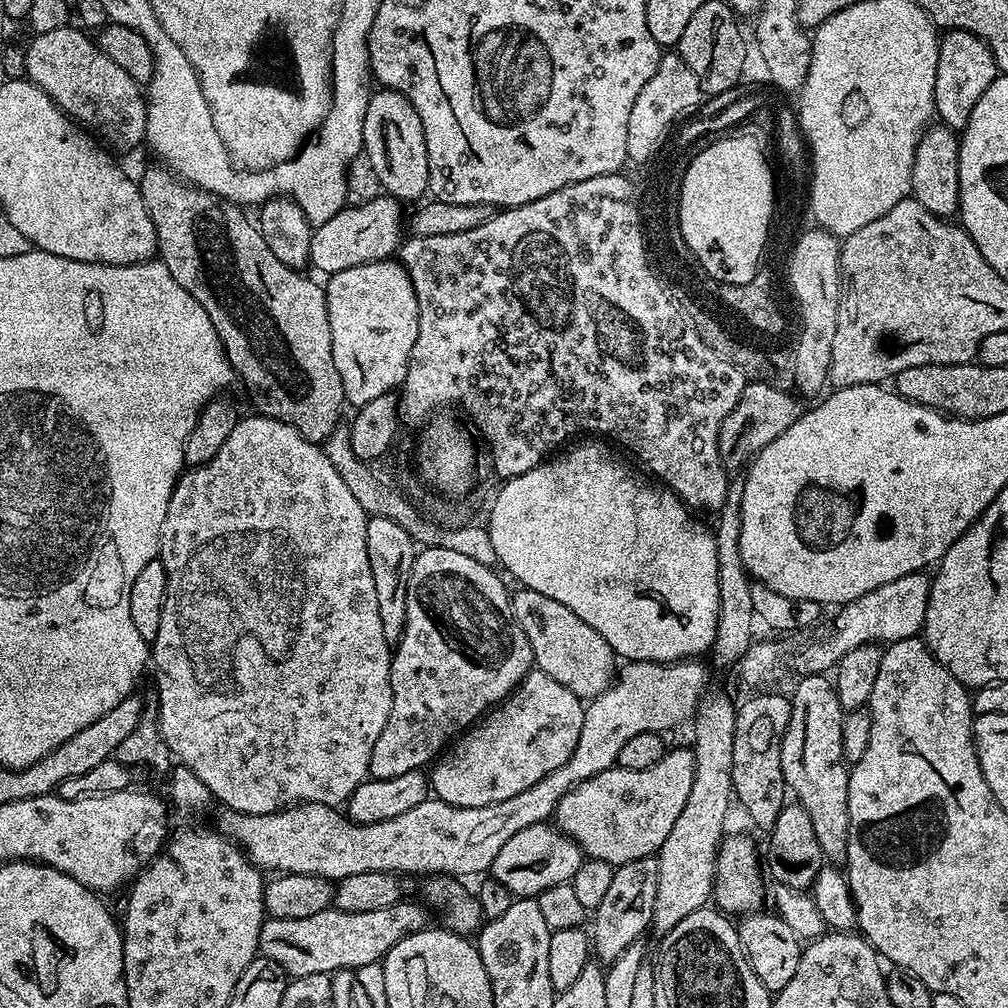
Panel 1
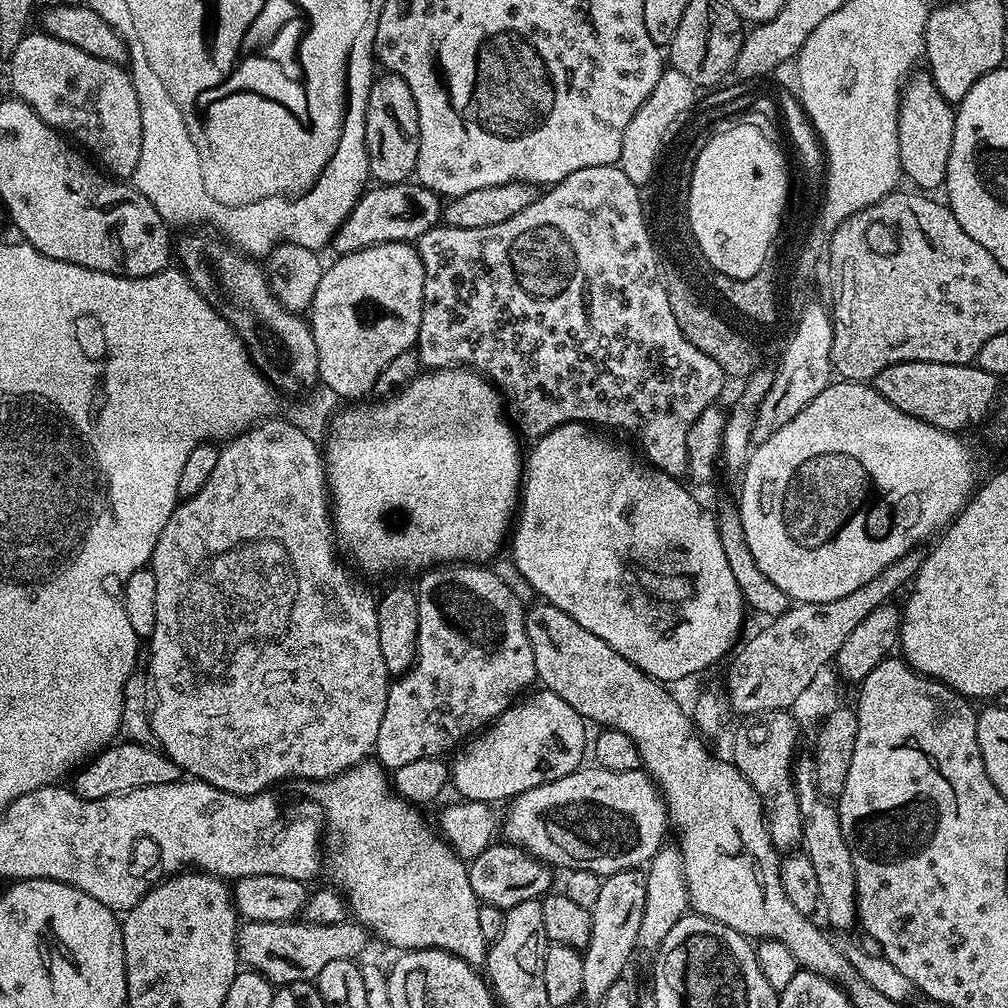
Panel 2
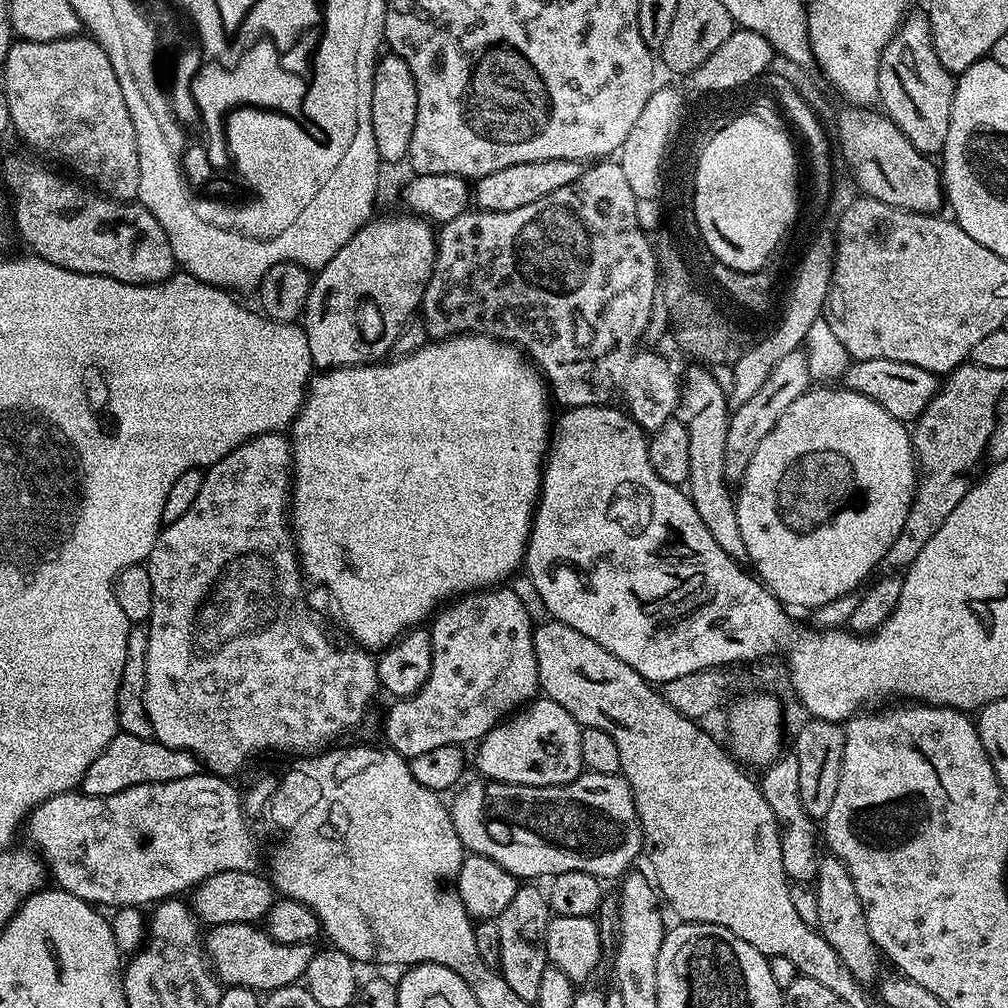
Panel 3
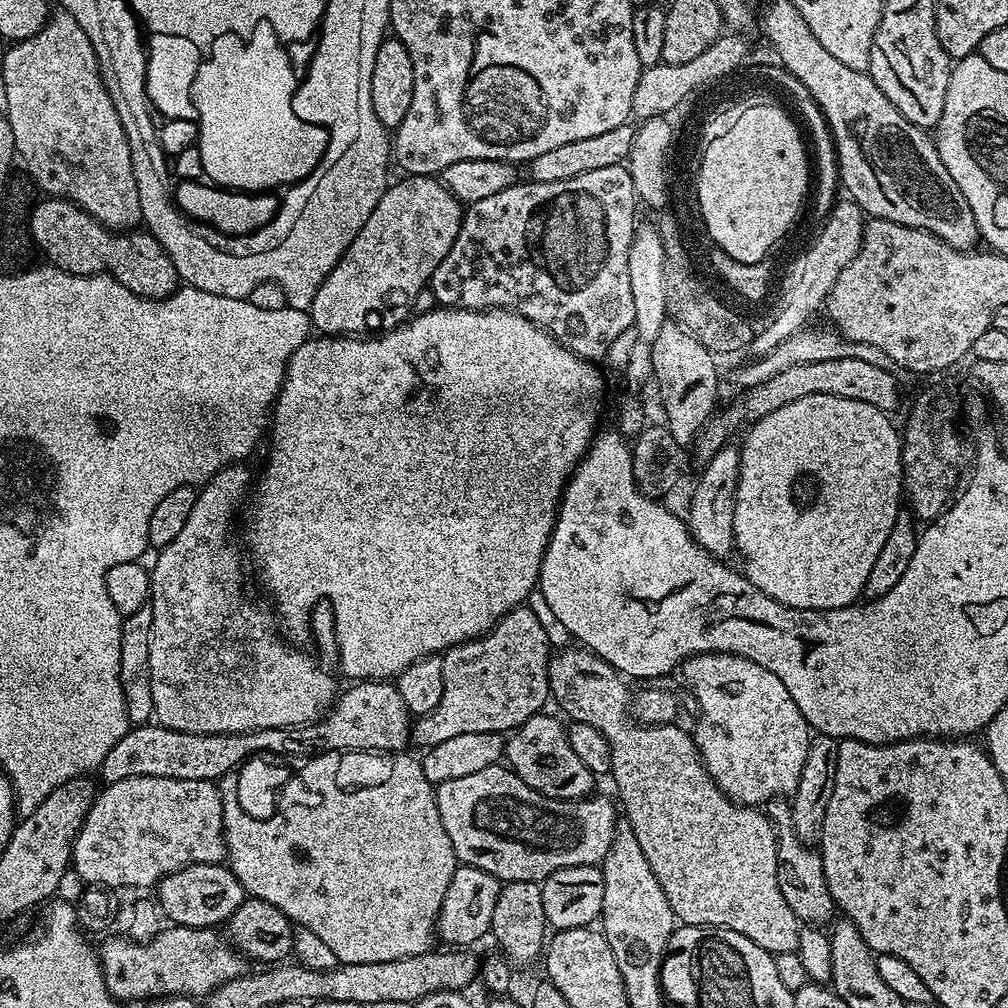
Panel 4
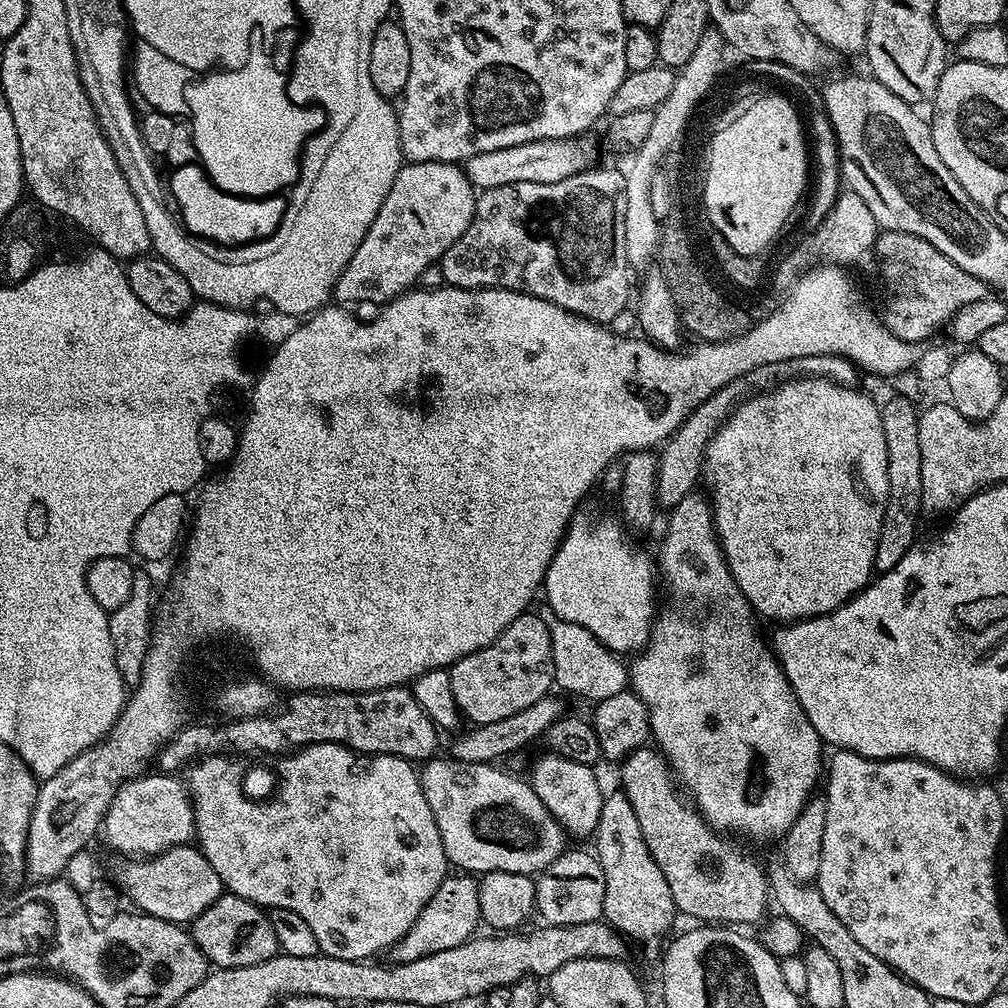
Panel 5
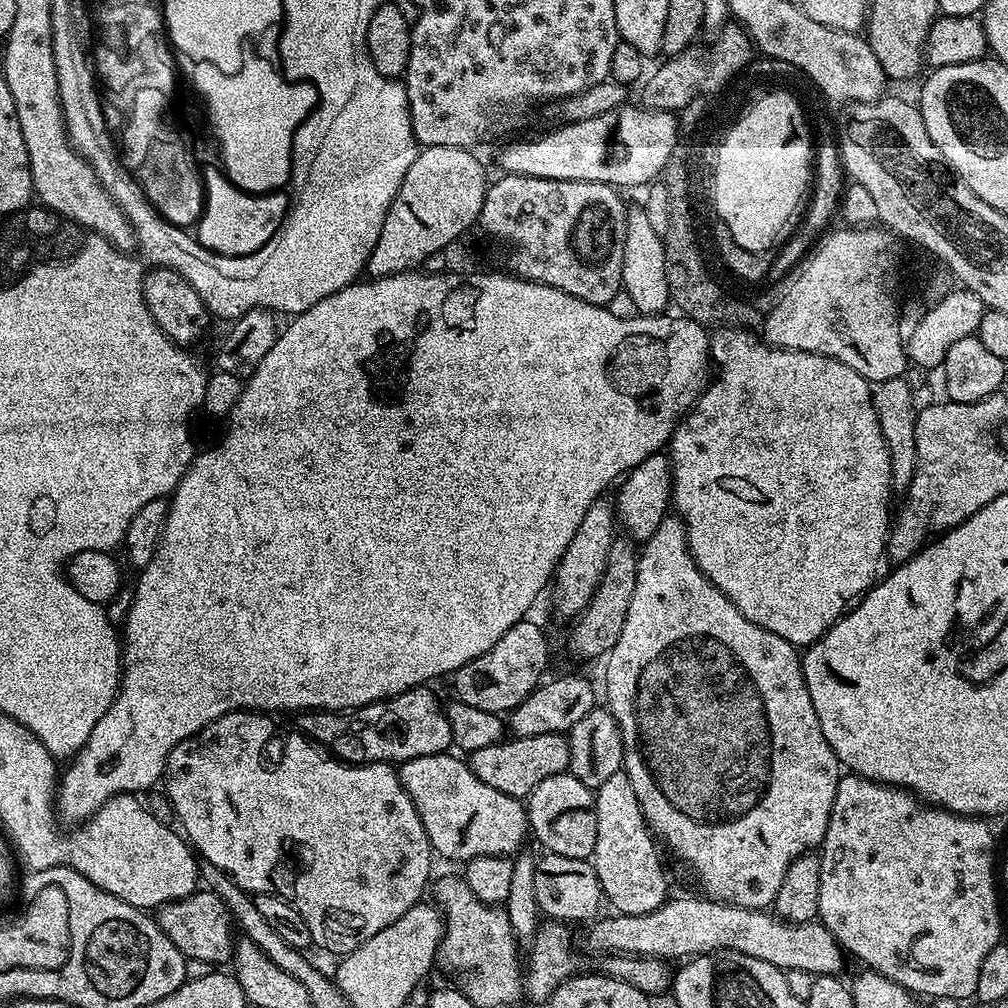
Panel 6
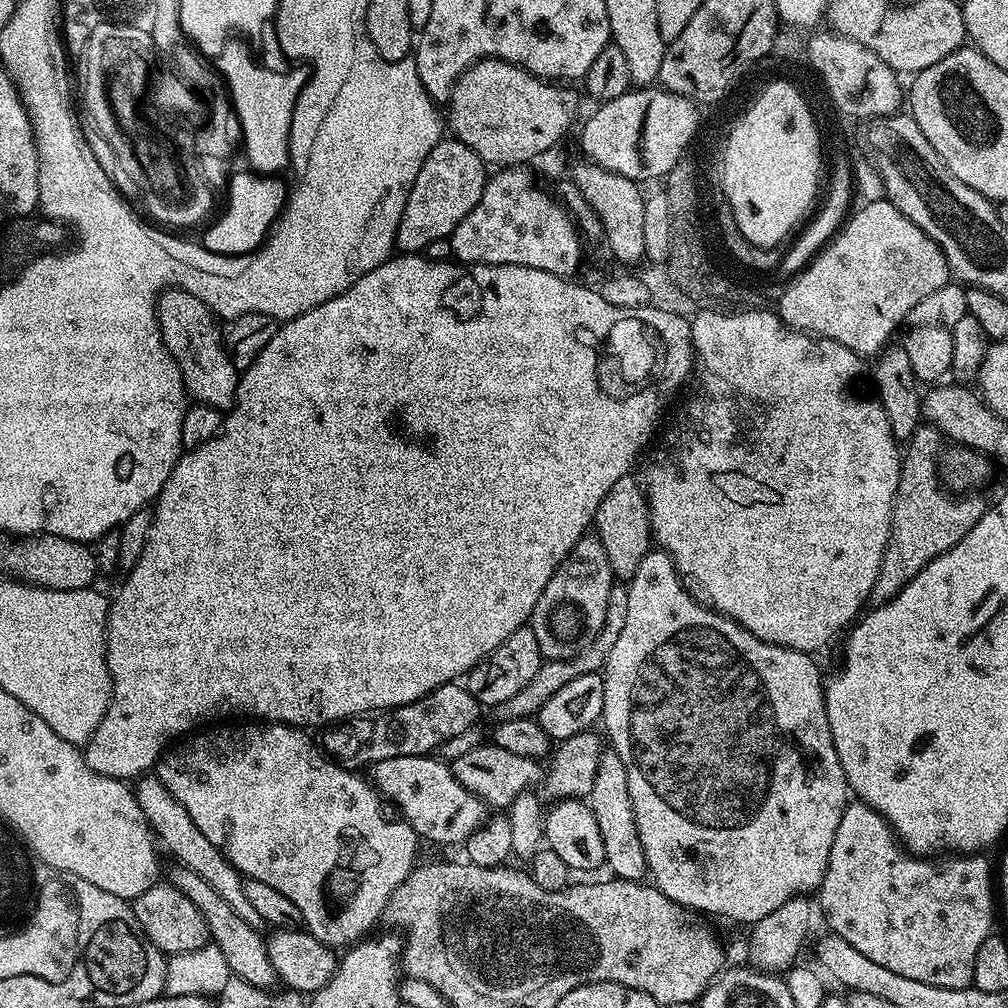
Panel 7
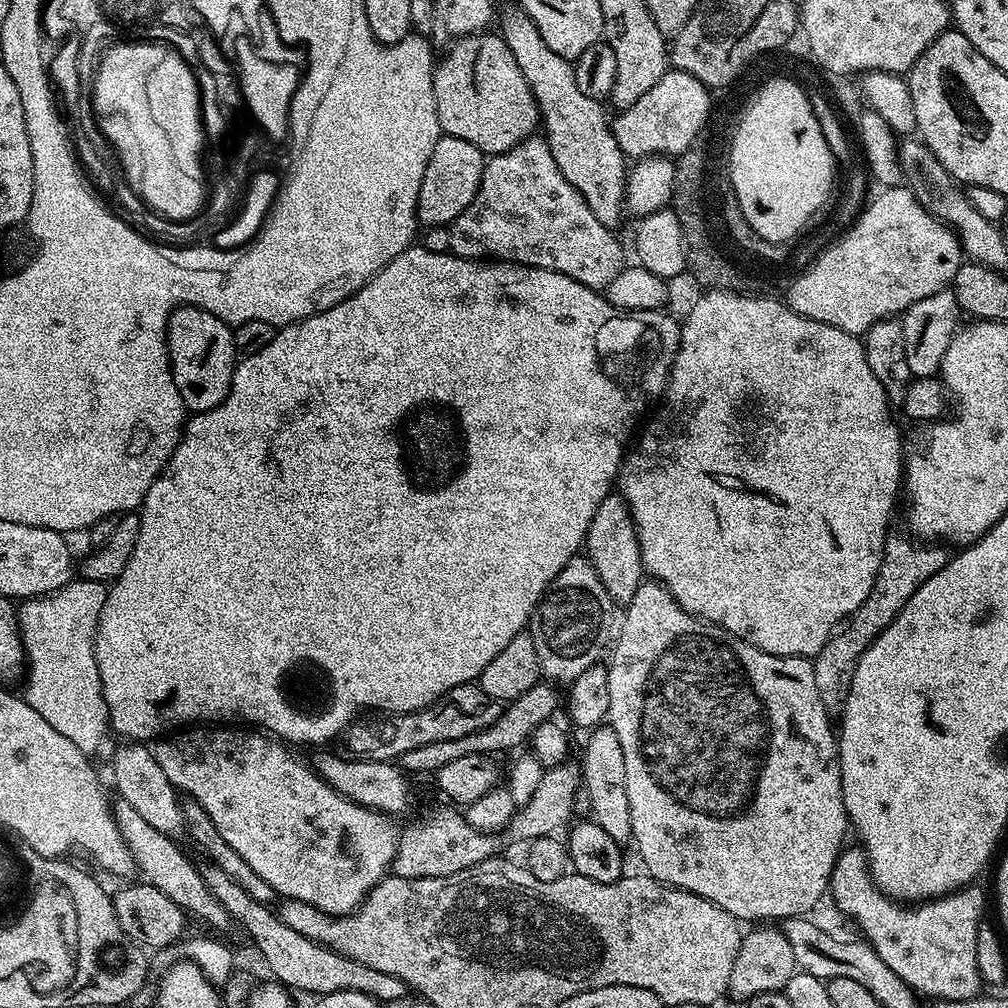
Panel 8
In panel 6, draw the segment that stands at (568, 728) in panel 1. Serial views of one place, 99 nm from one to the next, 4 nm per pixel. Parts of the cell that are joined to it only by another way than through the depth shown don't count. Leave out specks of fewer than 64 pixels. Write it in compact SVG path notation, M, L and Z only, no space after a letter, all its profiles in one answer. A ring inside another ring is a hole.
M566 771L542 778L542 782L538 782L526 797L526 811L531 835L540 839L544 850L562 854L562 858L587 860L591 857L598 838L596 797L593 789L585 786L577 776Z

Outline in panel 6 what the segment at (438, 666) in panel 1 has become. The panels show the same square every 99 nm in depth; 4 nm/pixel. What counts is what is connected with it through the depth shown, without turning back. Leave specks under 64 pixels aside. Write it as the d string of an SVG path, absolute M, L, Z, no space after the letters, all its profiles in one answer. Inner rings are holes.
M532 618L519 620L486 654L466 662L455 672L455 695L466 706L497 714L511 713L535 688L539 688L545 679L548 668L548 636L532 621Z

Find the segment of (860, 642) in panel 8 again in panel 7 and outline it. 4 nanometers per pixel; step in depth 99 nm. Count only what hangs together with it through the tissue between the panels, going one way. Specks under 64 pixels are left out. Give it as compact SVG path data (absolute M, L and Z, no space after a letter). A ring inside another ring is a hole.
M924 422L903 449L898 490L892 503L890 534L870 597L873 605L893 600L927 564L934 562L934 558L958 546L990 506L989 501L982 497L972 496L976 494L951 496L940 485L940 472L936 469L940 460L940 443L942 437L938 429Z

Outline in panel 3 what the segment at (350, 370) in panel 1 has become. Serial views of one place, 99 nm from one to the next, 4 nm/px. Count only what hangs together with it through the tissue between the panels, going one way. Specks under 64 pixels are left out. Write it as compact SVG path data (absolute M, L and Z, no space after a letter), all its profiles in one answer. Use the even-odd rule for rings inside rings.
M411 214L373 218L359 228L346 246L315 273L304 307L302 327L310 342L310 354L317 369L353 368L356 364L375 364L392 351L398 331L424 302L424 291L436 261L437 233L429 221Z

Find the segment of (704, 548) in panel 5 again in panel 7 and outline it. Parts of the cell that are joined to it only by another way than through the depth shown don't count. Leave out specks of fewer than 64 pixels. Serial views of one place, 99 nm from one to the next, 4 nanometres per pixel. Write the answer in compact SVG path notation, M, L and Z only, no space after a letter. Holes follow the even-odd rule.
M650 550L646 558L642 558L638 570L632 575L631 580L627 581L628 601L626 602L626 623L622 629L622 635L618 637L618 642L614 645L614 650L610 650L610 658L606 658L602 669L604 678L604 714L602 725L608 731L608 740L611 751L622 758L626 766L626 778L630 782L630 802L634 806L634 822L638 826L638 838L642 842L642 850L646 854L648 863L648 876L651 883L666 898L670 898L675 904L680 904L689 910L696 910L699 904L704 904L708 912L713 912L716 916L725 916L728 920L737 920L740 924L751 926L758 923L766 914L774 914L782 902L790 902L795 896L808 896L819 889L822 878L826 874L826 862L830 862L830 846L834 846L834 834L838 831L838 822L842 822L842 814L846 806L850 803L850 789L848 779L842 770L842 762L838 758L838 750L834 746L834 738L830 734L830 718L826 714L826 702L824 701L825 681L820 680L820 668L815 664L813 657L807 652L790 650L770 642L762 642L762 638L754 638L750 630L746 630L738 622L734 622L728 616L723 616L721 612L715 612L712 608L705 608L699 600L694 599L691 592L684 587L680 573L677 572L674 562L663 550Z

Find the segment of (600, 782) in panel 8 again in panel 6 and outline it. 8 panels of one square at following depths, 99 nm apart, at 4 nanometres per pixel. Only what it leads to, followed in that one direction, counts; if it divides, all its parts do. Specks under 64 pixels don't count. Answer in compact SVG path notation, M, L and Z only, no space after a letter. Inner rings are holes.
M623 770L616 772L612 777L606 778L600 788L595 789L594 795L598 838L594 842L590 859L598 874L603 899L607 903L609 900L616 907L613 909L621 916L650 914L658 910L658 906L662 906L670 896L668 876L660 861L661 849L642 814L638 794L634 794L630 778Z

